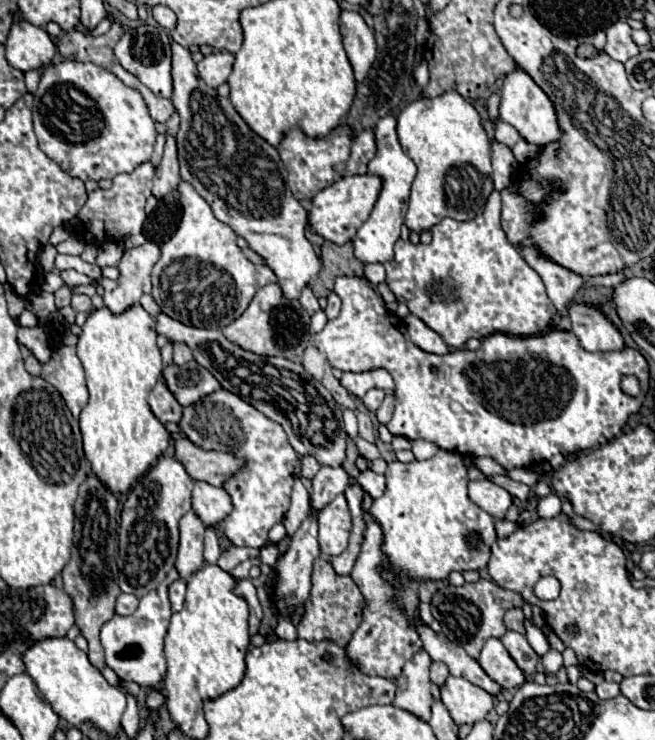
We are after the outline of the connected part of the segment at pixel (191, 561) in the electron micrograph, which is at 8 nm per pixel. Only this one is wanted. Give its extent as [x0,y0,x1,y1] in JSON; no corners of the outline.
[176,511,206,579]

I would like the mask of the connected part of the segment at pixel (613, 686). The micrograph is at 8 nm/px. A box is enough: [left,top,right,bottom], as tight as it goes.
[596,681,620,699]

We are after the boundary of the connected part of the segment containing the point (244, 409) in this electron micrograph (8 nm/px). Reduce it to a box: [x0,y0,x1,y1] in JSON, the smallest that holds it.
[178,389,298,547]

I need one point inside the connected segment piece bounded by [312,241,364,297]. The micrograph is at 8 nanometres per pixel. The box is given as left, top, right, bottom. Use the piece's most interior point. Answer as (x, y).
(338, 260)

